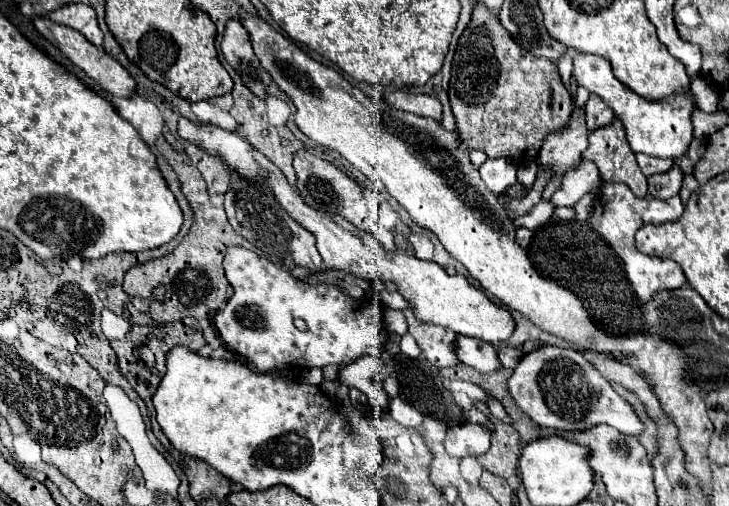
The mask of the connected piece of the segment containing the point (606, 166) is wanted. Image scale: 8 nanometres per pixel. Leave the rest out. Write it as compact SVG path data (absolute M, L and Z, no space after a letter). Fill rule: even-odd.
M613 119L613 123L607 127L589 135L589 147L583 153L583 159L597 165L601 181L625 183L631 191L635 191L637 197L647 195L647 177L639 171L635 153L625 139L619 119Z

